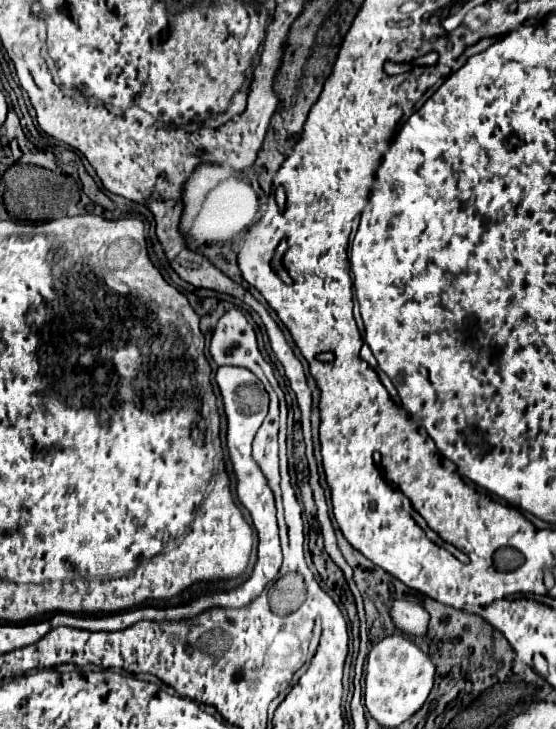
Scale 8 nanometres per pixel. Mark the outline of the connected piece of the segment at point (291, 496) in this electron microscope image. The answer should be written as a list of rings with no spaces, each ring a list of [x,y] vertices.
[[[282,414],[278,444],[280,444],[280,488],[282,488],[282,504],[284,504],[284,520],[288,526],[288,536],[292,543],[302,544],[305,541],[304,524],[302,524],[302,506],[296,500],[294,488],[288,476],[288,460],[286,460],[286,414]]]

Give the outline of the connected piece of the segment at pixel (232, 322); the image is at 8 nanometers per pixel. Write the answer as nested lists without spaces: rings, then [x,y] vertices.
[[[232,308],[218,320],[212,340],[210,356],[218,366],[242,366],[248,370],[262,370],[256,362],[262,358],[256,333],[247,314],[239,308]]]

